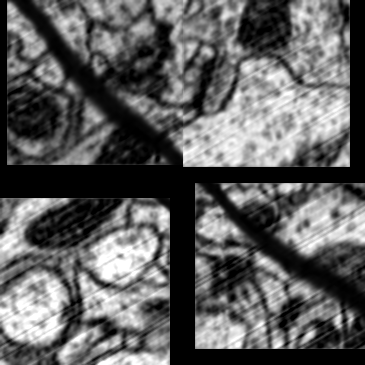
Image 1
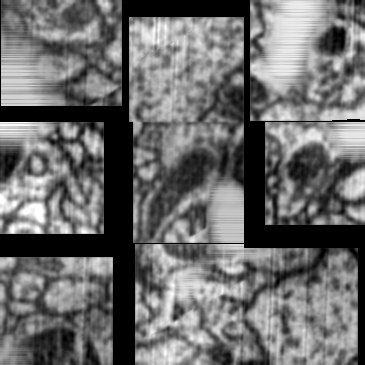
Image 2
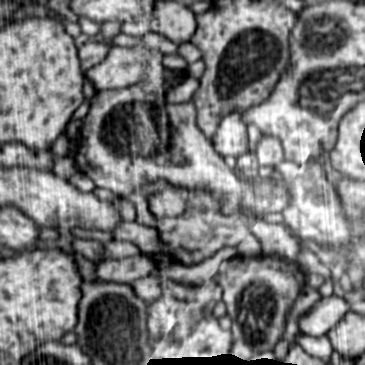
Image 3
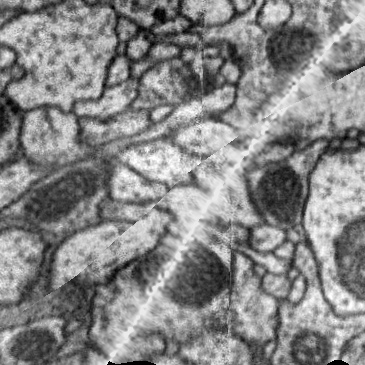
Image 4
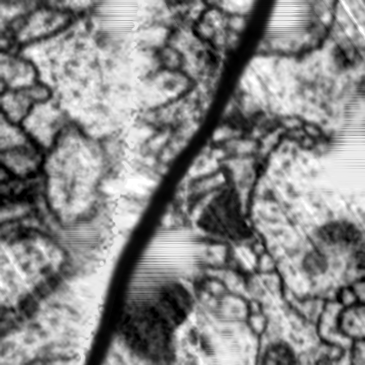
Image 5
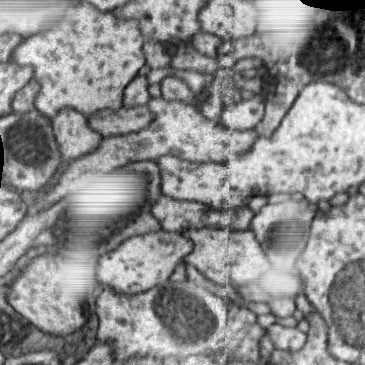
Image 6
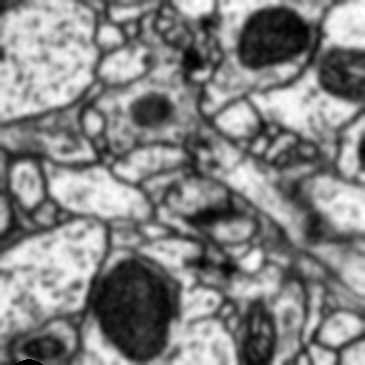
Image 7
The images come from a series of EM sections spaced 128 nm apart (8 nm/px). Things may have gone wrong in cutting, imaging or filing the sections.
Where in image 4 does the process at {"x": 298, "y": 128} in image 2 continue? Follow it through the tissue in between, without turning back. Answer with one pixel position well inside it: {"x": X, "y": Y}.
{"x": 301, "y": 361}

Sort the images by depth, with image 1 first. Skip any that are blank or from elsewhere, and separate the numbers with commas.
1, 6, 4, 5, 7, 3, 2

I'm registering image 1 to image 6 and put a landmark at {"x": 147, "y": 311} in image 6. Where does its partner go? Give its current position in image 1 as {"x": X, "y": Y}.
{"x": 117, "y": 310}

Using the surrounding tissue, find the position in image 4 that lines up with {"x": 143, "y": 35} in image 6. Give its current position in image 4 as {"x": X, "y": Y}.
{"x": 115, "y": 18}

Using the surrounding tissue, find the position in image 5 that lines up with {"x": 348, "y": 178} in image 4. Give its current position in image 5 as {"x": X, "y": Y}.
{"x": 301, "y": 173}

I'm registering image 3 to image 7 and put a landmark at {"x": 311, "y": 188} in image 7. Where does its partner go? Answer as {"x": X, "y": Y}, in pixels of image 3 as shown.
{"x": 310, "y": 175}

